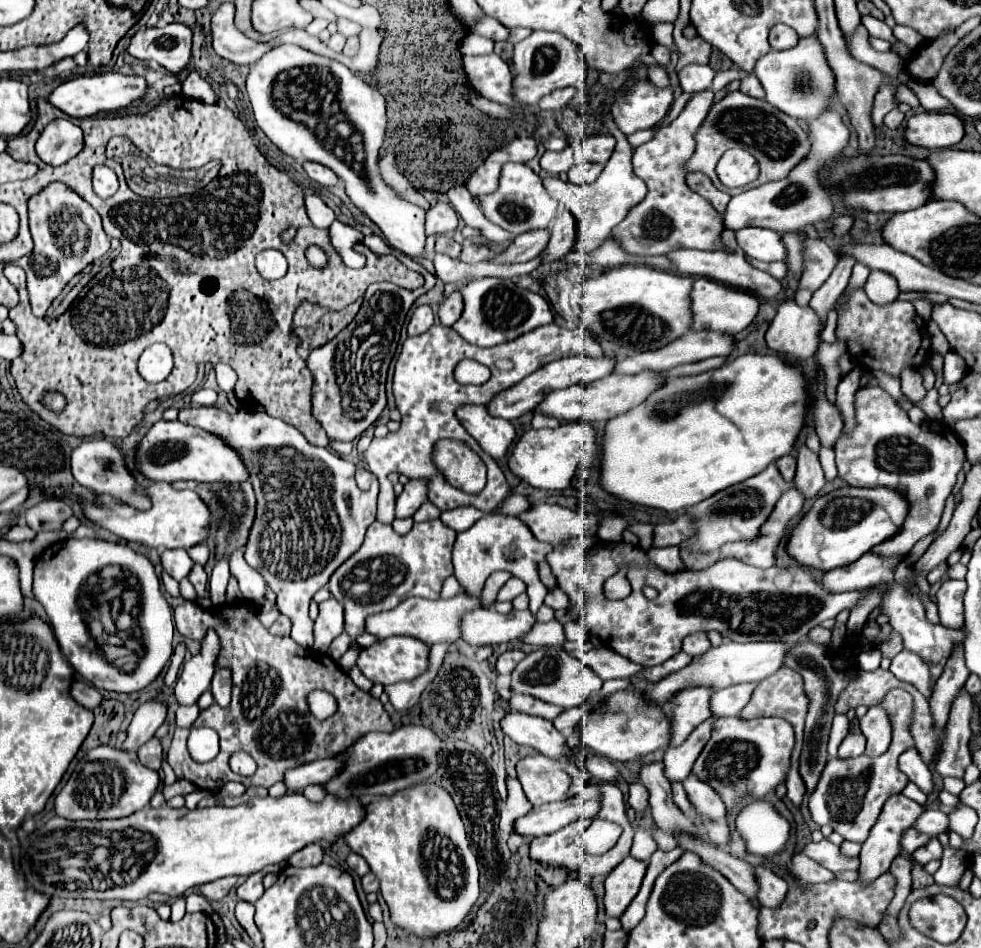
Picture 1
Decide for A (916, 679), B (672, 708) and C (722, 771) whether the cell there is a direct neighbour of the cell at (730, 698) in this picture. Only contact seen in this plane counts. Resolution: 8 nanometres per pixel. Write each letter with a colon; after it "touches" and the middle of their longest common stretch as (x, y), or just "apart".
A: apart
B: touches (709, 702)
C: touches (727, 716)

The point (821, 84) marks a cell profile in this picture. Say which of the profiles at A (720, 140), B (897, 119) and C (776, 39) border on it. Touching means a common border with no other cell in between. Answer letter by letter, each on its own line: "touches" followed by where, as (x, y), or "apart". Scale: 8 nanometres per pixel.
A: touches (782, 111)
B: apart
C: touches (785, 49)

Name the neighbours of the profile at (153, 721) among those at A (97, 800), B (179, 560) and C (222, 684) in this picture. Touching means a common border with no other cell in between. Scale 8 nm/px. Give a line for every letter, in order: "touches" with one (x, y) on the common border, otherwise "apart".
A: touches (126, 749)
B: apart
C: apart

